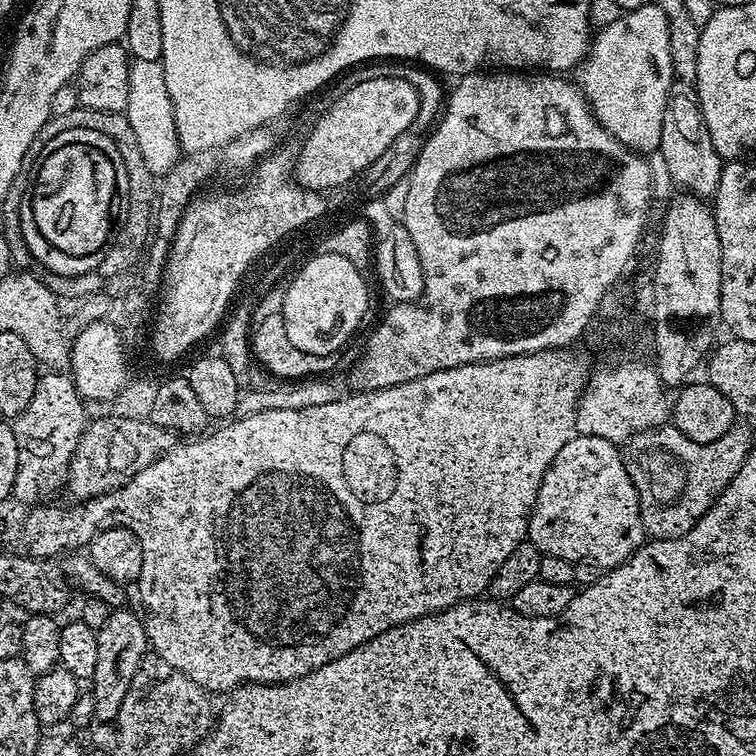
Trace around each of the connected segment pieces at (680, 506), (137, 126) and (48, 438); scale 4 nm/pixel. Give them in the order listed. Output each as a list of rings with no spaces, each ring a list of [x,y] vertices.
[[[669,422],[661,424],[659,428],[642,430],[634,434],[623,445],[622,455],[626,474],[630,474],[636,487],[642,526],[651,539],[676,540],[680,536],[685,536],[708,513],[710,506],[724,492],[724,487],[738,475],[748,456],[749,448],[753,447],[752,432],[743,423],[733,424],[729,432],[718,438],[718,442],[709,444],[692,444],[690,438],[686,438],[686,434],[679,432],[675,424]]]
[[[132,60],[130,64],[130,98],[126,113],[131,129],[138,138],[139,149],[153,177],[163,178],[176,167],[182,156],[180,139],[174,122],[174,106],[166,90],[164,65],[160,60],[142,62]]]
[[[64,374],[41,375],[38,386],[34,390],[34,398],[30,398],[30,406],[22,410],[22,414],[14,421],[16,441],[18,442],[18,474],[12,487],[12,496],[20,500],[36,500],[39,496],[48,496],[65,487],[68,479],[68,467],[72,461],[74,450],[85,430],[84,408],[80,396],[73,387],[71,379]]]

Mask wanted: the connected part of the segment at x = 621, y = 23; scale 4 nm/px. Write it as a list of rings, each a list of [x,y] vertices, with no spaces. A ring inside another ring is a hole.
[[[646,2],[640,8],[625,11],[618,21],[601,27],[591,41],[584,63],[579,65],[579,72],[578,87],[588,99],[588,105],[598,123],[625,148],[637,154],[655,153],[662,138],[662,118],[666,102],[674,88],[670,60],[670,26],[666,22],[666,14],[662,14],[658,5]]]

